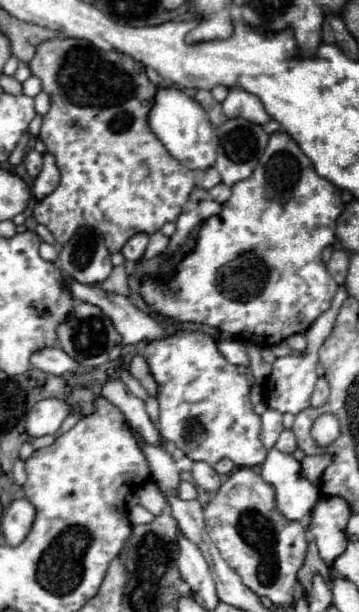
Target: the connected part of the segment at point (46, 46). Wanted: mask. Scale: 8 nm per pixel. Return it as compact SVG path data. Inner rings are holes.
M72 37L42 41L28 65L32 75L42 81L42 91L52 99L50 111L42 121L40 139L56 157L58 169L62 173L60 185L36 203L34 219L46 225L54 239L62 245L76 233L78 227L94 227L104 235L110 253L120 251L122 245L136 233L150 235L160 231L164 223L176 221L194 187L194 171L176 161L148 125L148 113L156 87L146 77L144 67L132 57L126 57L126 53L100 51L88 41ZM140 93L148 93L148 101Z

